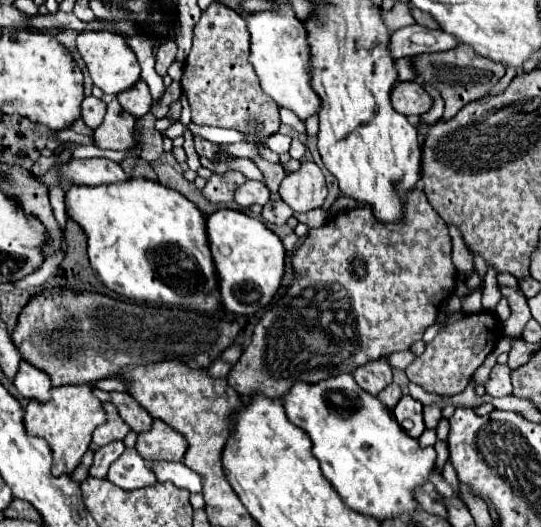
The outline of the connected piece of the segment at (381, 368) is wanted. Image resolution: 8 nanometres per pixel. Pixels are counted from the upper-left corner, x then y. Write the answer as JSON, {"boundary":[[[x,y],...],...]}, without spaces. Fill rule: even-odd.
{"boundary":[[[381,358],[357,368],[353,372],[353,378],[365,392],[377,396],[387,384],[391,384],[391,366],[387,364],[387,360]]]}

